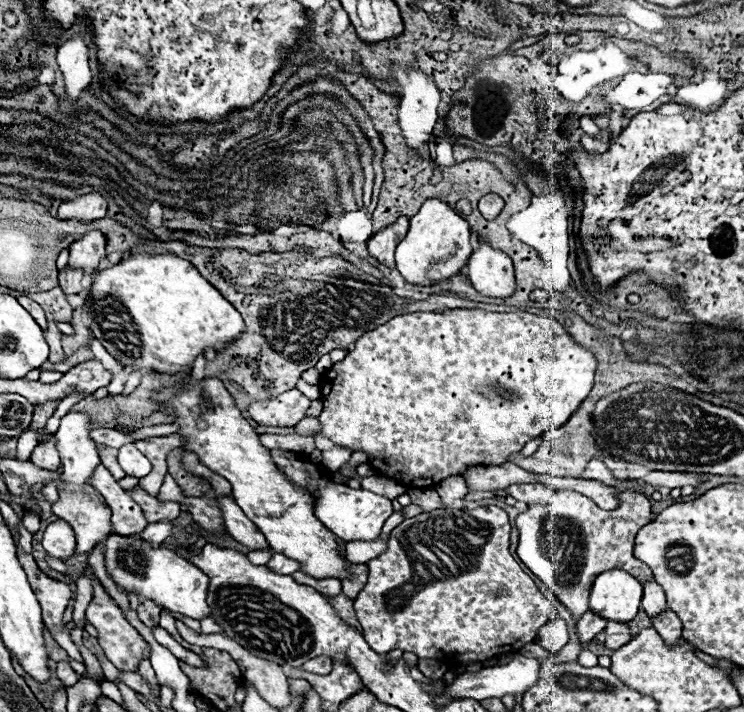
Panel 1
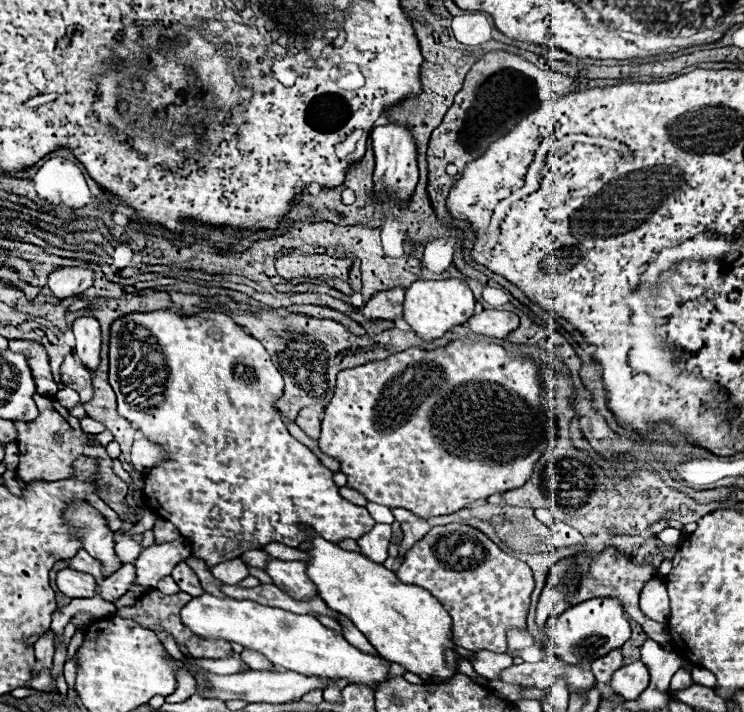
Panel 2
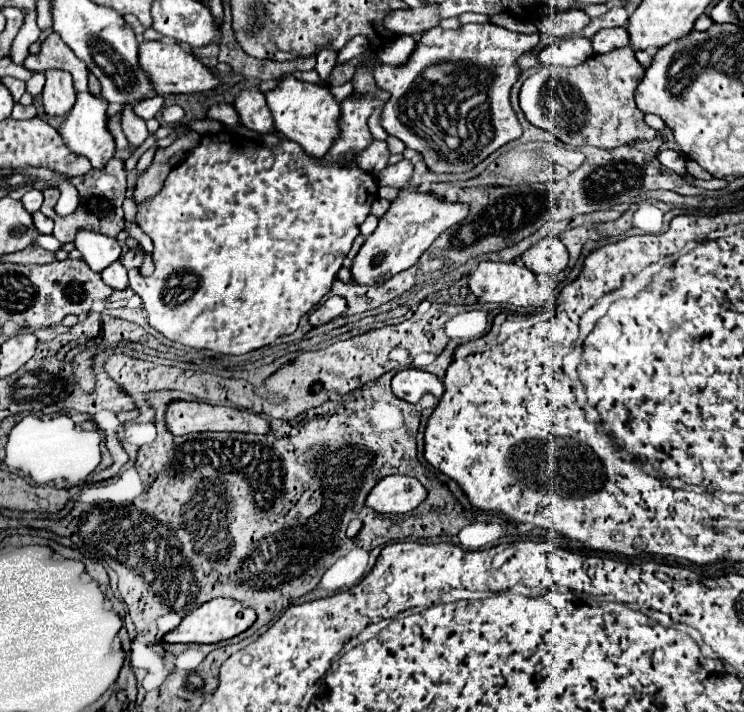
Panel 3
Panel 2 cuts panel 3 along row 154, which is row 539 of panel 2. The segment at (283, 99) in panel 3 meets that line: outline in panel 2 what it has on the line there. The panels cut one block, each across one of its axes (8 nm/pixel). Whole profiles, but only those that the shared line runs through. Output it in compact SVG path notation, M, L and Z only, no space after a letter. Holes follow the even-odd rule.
M320 536L308 542L314 544L308 552L308 576L316 584L320 598L330 610L348 616L382 658L404 666L428 684L446 684L458 674L460 656L452 644L452 618L430 592L402 584L382 564L370 562L358 552L342 550Z

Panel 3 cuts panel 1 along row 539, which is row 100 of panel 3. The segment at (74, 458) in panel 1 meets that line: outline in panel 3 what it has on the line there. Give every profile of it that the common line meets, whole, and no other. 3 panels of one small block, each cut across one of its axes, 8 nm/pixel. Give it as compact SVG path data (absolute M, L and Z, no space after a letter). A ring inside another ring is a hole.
M81 92L76 96L74 108L66 114L64 122L58 128L64 144L80 154L86 156L94 168L104 168L104 164L114 156L116 142L108 130L108 102L102 96L94 96L90 92Z

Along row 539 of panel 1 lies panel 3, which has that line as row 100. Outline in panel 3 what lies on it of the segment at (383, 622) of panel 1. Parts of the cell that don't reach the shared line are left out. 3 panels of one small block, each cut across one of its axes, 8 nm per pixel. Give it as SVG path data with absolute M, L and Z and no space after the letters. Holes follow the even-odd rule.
M464 24L458 30L432 28L422 34L404 68L372 68L374 80L392 96L382 110L382 126L388 134L398 136L408 148L418 150L432 172L466 172L490 156L496 148L522 134L522 126L510 106L510 90L518 80L516 58L540 42L540 32L520 34L496 24Z

